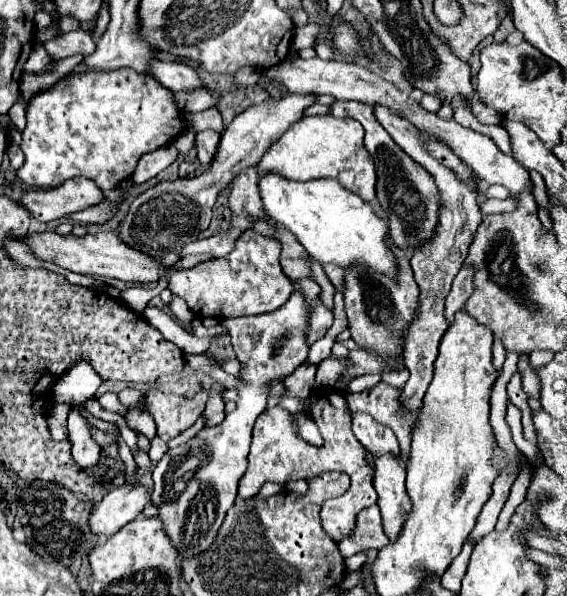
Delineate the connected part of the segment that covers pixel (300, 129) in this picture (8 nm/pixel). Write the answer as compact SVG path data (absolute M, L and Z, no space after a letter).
M333 115L323 117L303 117L293 123L261 157L257 163L259 177L265 173L281 173L281 177L291 181L311 181L321 177L333 177L341 181L347 189L357 193L365 201L375 199L375 165L363 147L363 127L353 119L337 119Z

